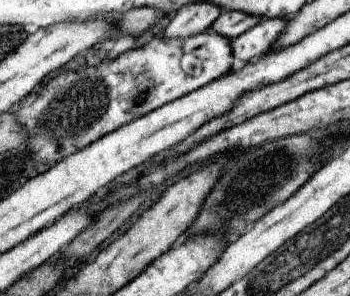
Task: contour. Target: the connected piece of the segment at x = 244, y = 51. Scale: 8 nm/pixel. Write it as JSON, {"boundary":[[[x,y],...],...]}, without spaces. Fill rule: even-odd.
{"boundary":[[[266,18],[257,22],[251,29],[230,40],[234,57],[251,62],[265,55],[287,22],[287,19],[281,18]]]}

